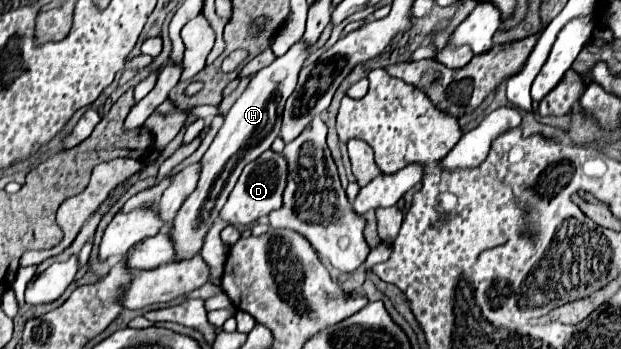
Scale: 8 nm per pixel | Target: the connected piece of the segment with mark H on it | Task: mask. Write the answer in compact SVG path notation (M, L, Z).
M301 40L295 42L283 56L275 58L273 64L265 66L251 78L247 90L227 112L225 124L217 132L209 150L203 154L203 168L199 170L197 190L187 198L187 202L179 210L173 230L171 230L171 238L175 240L179 260L193 258L195 254L199 254L203 238L205 238L207 230L211 228L211 224L215 222L219 210L223 208L243 166L249 164L251 160L257 160L267 148L271 148L273 140L279 134L279 116L283 116L285 102L291 96L291 92L295 90L297 74L307 56L309 56L307 44L303 44Z

